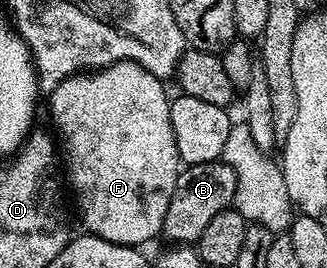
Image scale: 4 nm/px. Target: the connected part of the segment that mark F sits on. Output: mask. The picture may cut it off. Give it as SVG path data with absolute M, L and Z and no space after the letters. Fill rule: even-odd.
M114 62L111 66L91 69L89 72L77 72L63 79L55 90L49 91L50 98L50 118L54 121L54 126L58 129L57 137L60 139L60 150L64 155L64 170L70 173L68 186L74 189L74 194L78 197L78 210L82 213L82 222L87 231L98 238L108 240L117 246L132 246L135 248L145 247L145 242L156 239L162 232L162 221L164 212L168 212L168 204L172 200L172 192L176 188L176 180L180 173L180 159L176 148L176 136L172 136L172 120L170 119L171 95L166 95L163 79L158 78L152 72L145 70L140 64L135 62Z

